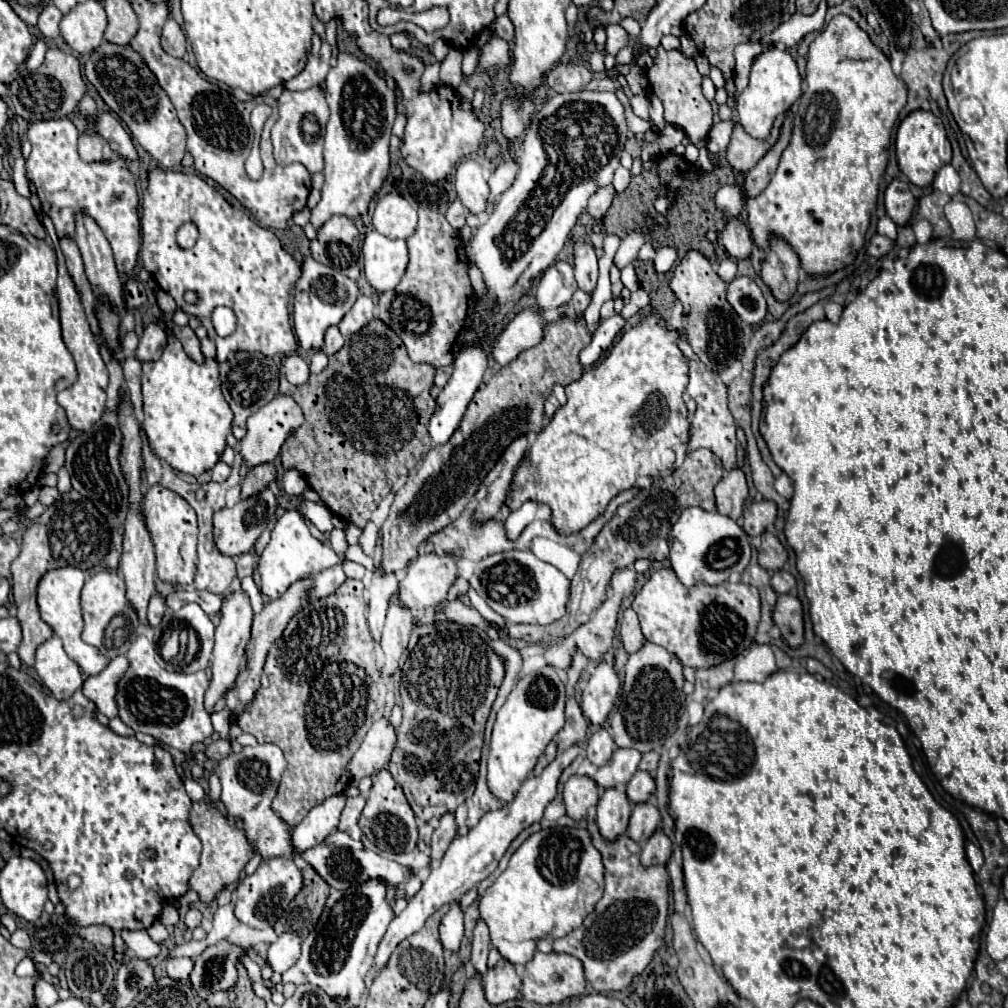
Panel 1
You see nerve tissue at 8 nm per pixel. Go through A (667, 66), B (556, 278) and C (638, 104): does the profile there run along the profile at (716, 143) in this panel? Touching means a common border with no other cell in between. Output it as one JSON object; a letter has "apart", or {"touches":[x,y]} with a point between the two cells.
{"A":{"touches":[707,134]},"B":"apart","C":"apart"}

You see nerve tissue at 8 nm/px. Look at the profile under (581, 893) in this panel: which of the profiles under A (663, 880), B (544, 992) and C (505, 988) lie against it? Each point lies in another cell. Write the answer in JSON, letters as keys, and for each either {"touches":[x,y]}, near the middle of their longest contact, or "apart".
{"A":{"touches":[603,889]},"B":{"touches":[529,959]},"C":{"touches":[511,963]}}

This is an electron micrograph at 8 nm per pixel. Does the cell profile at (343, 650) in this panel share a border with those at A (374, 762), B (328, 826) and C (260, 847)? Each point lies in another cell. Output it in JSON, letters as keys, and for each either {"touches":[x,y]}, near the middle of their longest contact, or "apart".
{"A":{"touches":[357,749]},"B":{"touches":[315,805]},"C":{"touches":[275,811]}}

